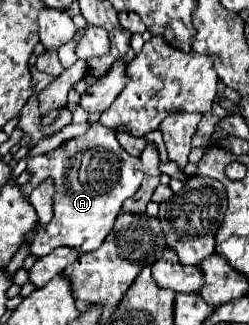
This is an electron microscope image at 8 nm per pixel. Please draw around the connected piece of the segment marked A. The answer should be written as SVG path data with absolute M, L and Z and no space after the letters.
M92 123L84 135L66 141L56 151L30 159L28 171L32 171L32 179L22 187L26 195L48 177L54 179L58 189L58 197L54 197L54 219L50 225L26 235L30 251L36 257L44 257L56 247L74 247L80 253L98 249L112 231L122 203L138 191L144 179L142 161L126 153L114 131L100 123Z

